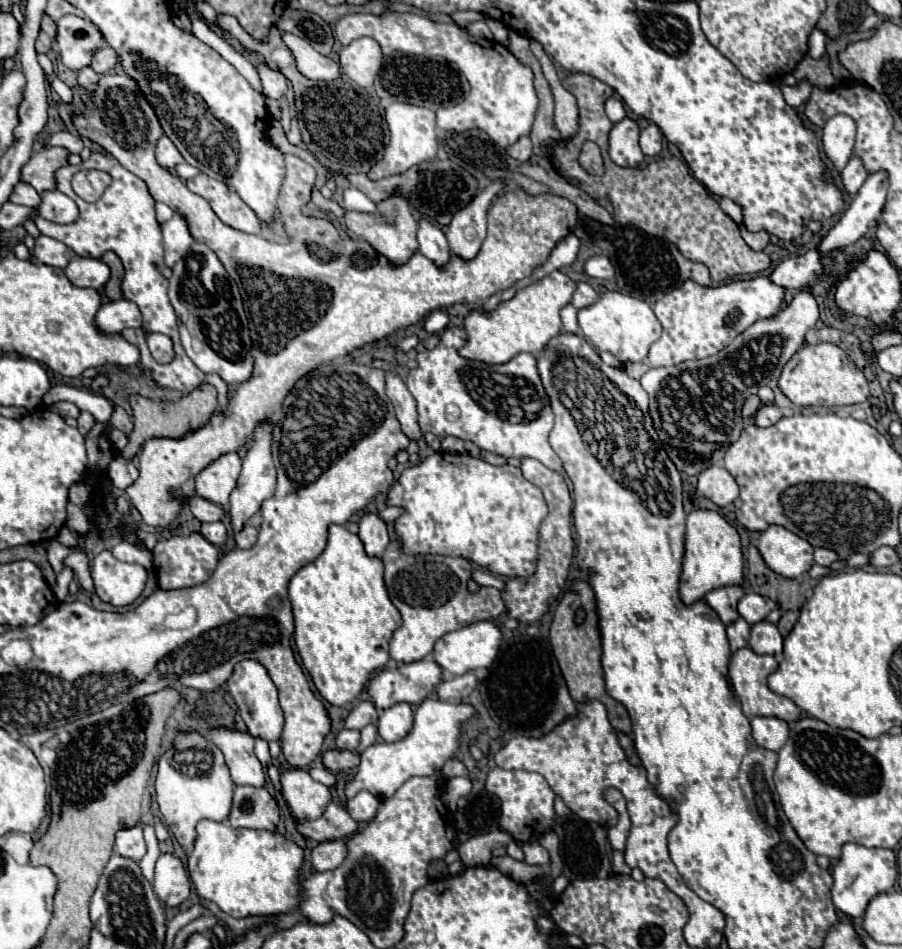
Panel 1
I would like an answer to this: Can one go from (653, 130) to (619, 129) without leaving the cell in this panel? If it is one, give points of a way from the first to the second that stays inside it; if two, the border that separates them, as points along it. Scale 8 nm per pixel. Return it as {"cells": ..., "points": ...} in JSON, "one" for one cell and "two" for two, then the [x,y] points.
{"cells":"two","points":[[642,126],[639,135],[639,145],[642,149],[642,152],[647,156],[648,160]]}

